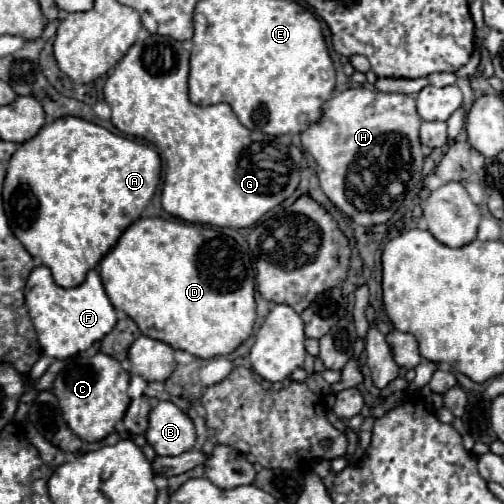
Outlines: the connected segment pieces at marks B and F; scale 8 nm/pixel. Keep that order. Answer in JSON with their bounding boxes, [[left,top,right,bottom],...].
[[146,401,196,455],[24,267,118,359]]

